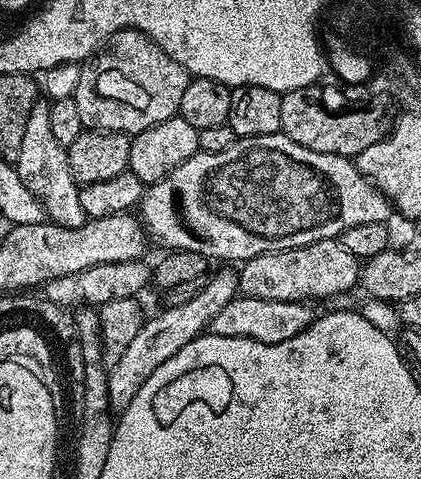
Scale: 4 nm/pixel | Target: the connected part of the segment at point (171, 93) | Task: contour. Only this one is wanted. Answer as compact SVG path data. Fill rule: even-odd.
M119 29L101 51L95 52L88 63L82 65L80 84L76 87L73 99L76 107L80 107L80 119L86 129L133 135L175 116L190 78L191 74L187 73L186 68L176 63L176 59L167 55L151 37L136 29Z

